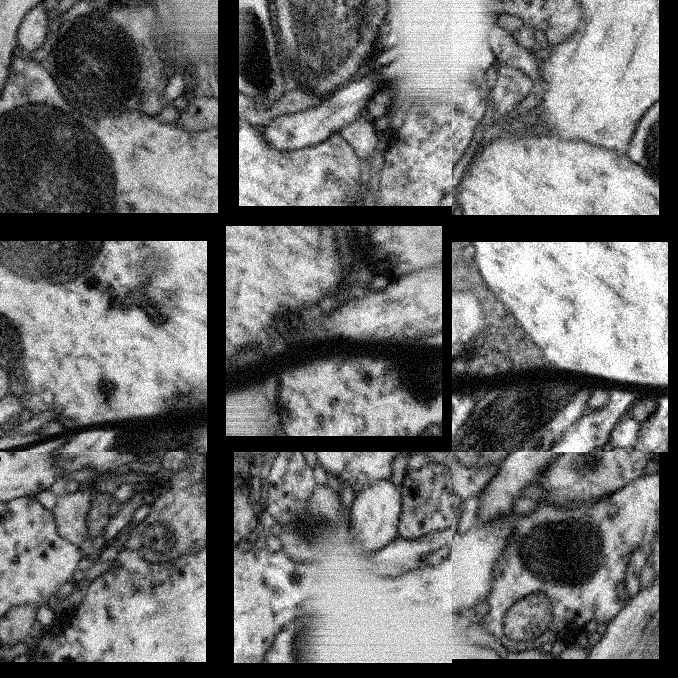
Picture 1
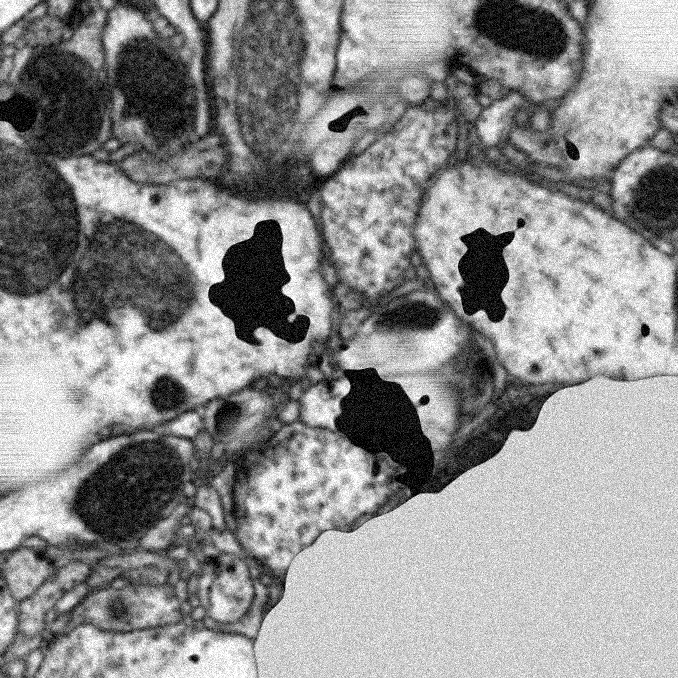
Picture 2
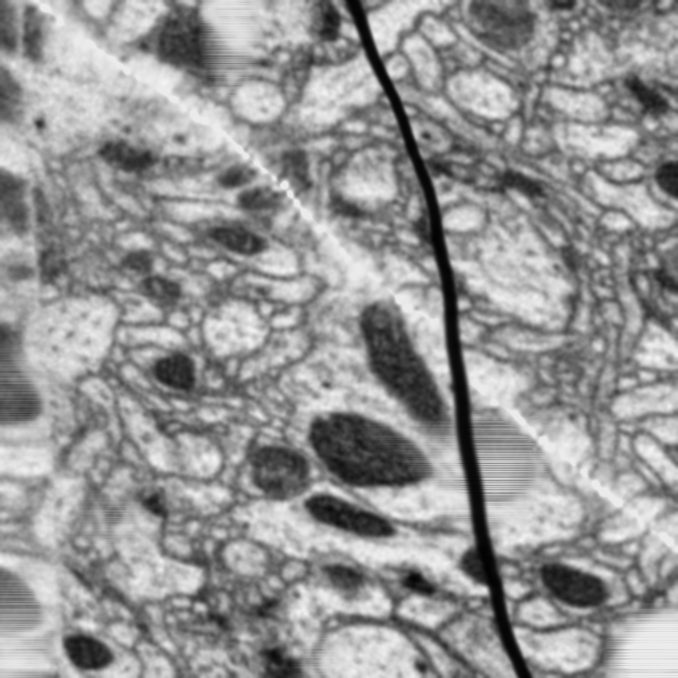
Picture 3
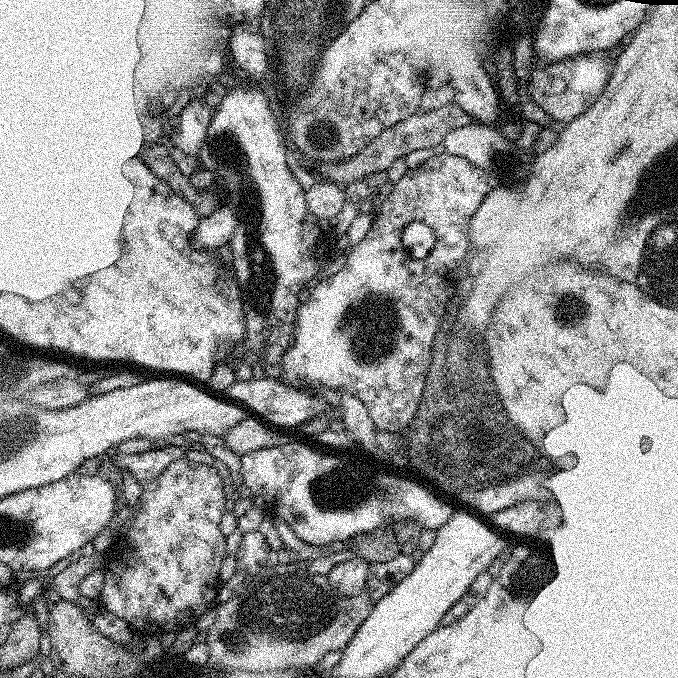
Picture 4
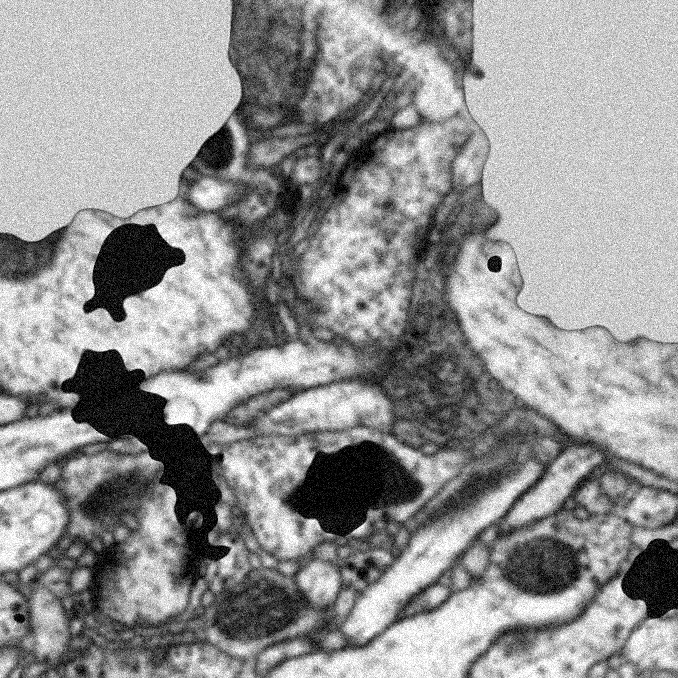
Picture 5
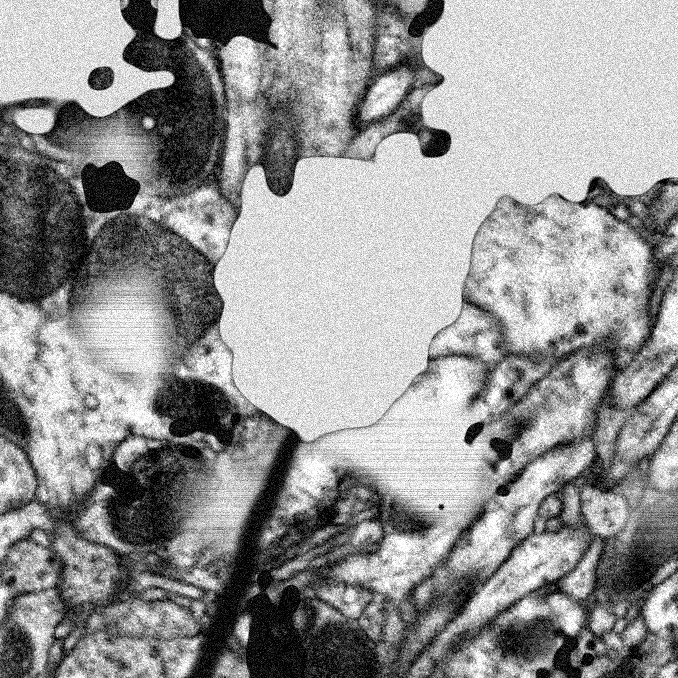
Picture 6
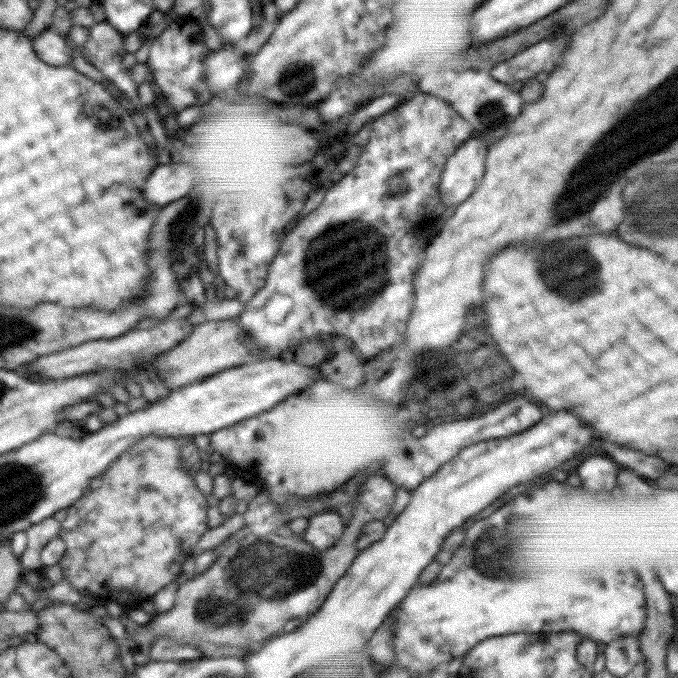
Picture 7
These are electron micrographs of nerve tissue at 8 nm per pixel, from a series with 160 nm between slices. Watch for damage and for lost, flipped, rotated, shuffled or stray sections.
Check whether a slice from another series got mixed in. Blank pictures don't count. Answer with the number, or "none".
3

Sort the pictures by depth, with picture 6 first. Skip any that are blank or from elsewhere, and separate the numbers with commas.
6, 2, 1, 5, 4, 7

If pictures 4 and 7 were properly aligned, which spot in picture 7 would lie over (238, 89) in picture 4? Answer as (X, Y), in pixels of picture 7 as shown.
(217, 34)

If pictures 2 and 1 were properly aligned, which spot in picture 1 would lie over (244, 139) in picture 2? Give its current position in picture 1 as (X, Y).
(305, 85)

